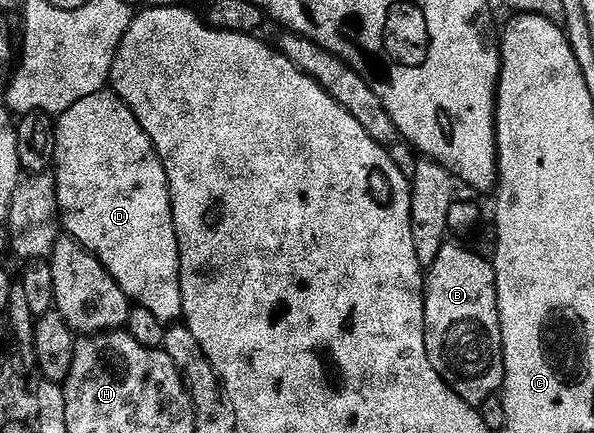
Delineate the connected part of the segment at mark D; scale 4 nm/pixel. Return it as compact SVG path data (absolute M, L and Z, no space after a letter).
M112 91L88 95L88 99L80 99L80 103L68 107L68 111L64 111L57 118L54 138L56 139L56 151L54 152L52 176L58 184L58 212L61 228L72 240L81 243L92 256L97 257L99 263L108 271L108 275L112 275L112 279L116 279L116 283L122 288L124 295L129 297L137 308L146 309L164 323L177 322L182 316L182 288L180 287L180 251L172 215L170 184L168 175L164 171L164 163L160 159L156 147L148 139L144 127L140 127L136 115L132 115L132 111L127 109L125 103Z

